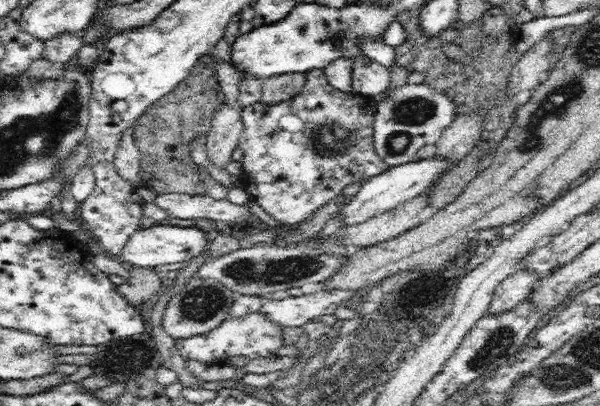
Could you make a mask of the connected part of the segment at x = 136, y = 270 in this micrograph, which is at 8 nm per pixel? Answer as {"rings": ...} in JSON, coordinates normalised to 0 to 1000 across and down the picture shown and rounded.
{"rings":[[[218,648],[210,655],[217,670],[217,685],[197,707],[213,739],[235,751],[243,739],[250,739],[262,719],[275,712],[270,700],[270,685],[275,675],[257,665],[257,658]]]}

